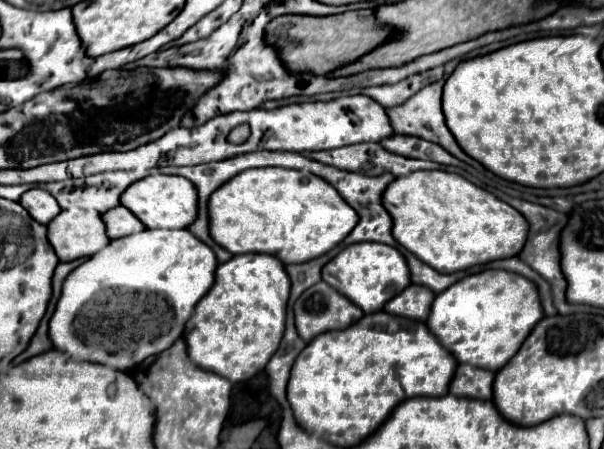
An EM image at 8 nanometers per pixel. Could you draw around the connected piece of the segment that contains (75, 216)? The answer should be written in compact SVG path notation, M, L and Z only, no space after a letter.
M62 211L48 223L48 241L60 261L92 257L110 241L98 211Z

